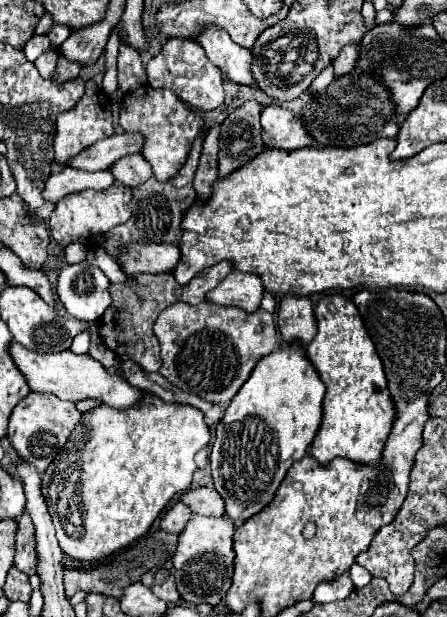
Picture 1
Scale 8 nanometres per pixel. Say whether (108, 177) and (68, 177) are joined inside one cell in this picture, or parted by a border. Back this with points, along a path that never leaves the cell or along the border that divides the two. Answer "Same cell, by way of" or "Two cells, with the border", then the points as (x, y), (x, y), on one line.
Same cell, by way of (88, 179)

